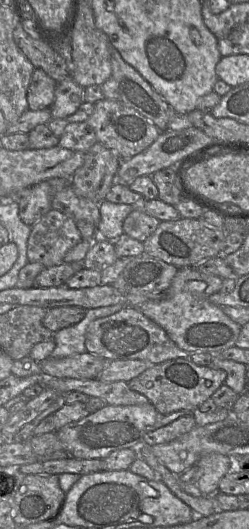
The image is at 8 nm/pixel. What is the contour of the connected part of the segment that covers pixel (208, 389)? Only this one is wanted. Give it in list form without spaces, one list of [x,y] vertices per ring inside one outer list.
[[[175,358],[152,367],[133,378],[128,386],[146,396],[161,415],[180,410],[193,411],[201,403],[210,399],[212,394],[225,383],[226,372],[215,367],[201,366],[189,358]]]

